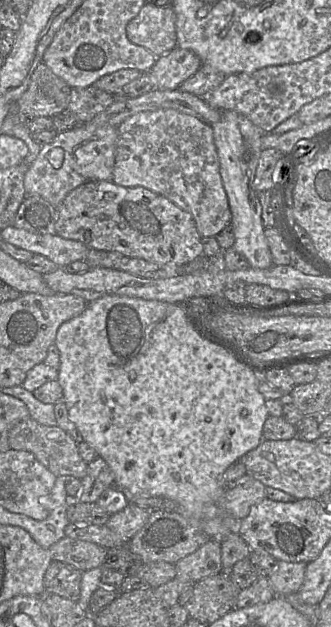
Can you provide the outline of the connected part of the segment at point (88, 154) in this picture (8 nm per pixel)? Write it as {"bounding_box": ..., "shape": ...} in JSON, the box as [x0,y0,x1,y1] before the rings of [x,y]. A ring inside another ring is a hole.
{"bounding_box":[24,123,117,209],"shape":[[[83,123],[71,130],[58,132],[54,141],[41,145],[39,154],[24,176],[26,195],[39,195],[55,209],[63,199],[78,186],[90,181],[111,181],[117,148],[117,127],[96,126]],[[54,148],[63,150],[63,161],[59,168],[48,162],[48,154]]]}

